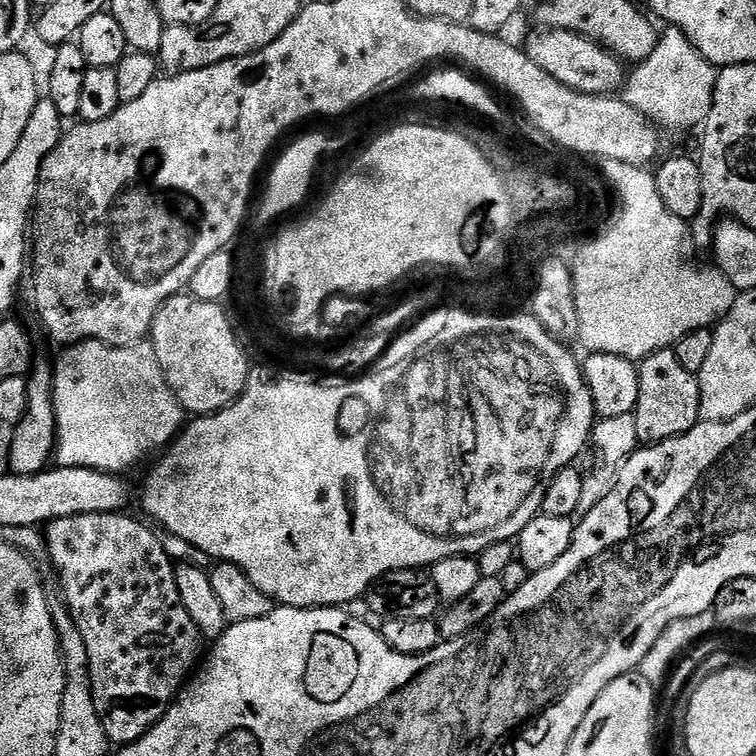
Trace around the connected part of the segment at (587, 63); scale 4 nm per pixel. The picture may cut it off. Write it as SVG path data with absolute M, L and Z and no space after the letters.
M561 28L535 31L529 34L528 41L523 41L522 47L528 53L530 62L534 62L534 66L541 70L546 70L550 78L587 96L607 96L623 85L626 79L625 65L603 44Z

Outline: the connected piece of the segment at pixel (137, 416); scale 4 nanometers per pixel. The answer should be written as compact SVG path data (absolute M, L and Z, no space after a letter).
M85 342L75 346L68 346L63 349L60 361L54 364L54 379L52 382L52 401L56 411L56 450L54 453L55 463L61 468L96 468L100 472L110 472L113 474L124 474L127 468L135 466L139 460L144 460L147 456L155 457L161 450L167 449L168 445L180 435L185 427L185 409L181 408L180 401L164 381L162 370L156 361L156 355L152 352L151 343L141 342L131 348L110 348L106 344L95 342Z

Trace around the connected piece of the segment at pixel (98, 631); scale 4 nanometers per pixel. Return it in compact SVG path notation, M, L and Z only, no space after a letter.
M107 512L58 518L49 522L42 532L47 559L52 559L56 567L54 575L59 580L63 601L85 642L94 710L98 710L109 741L116 746L133 744L162 719L168 705L193 675L201 659L202 645L198 626L190 622L190 614L182 606L176 568L163 542L147 528L147 523L139 524L134 517L124 515L128 514Z

